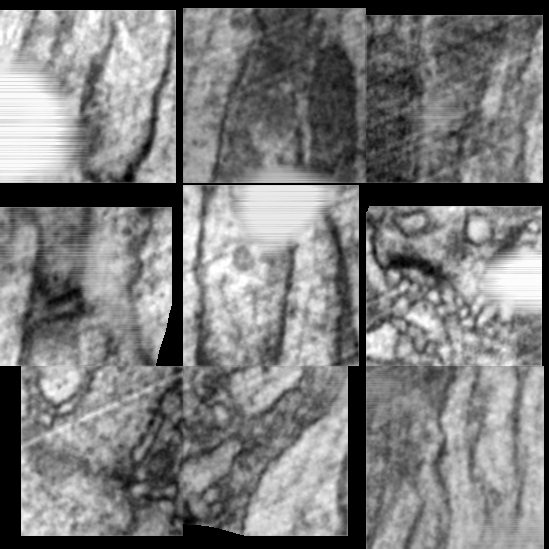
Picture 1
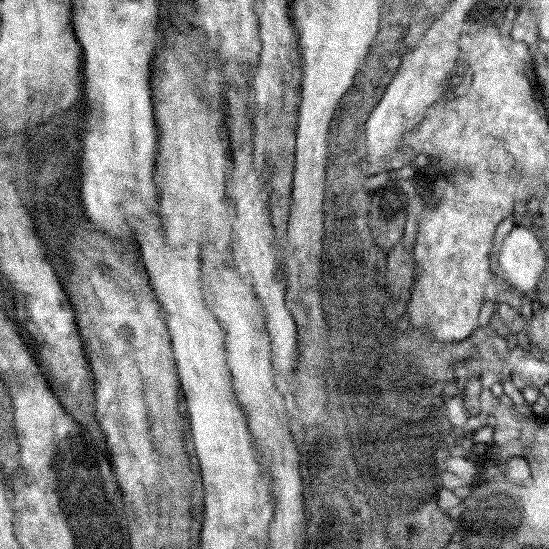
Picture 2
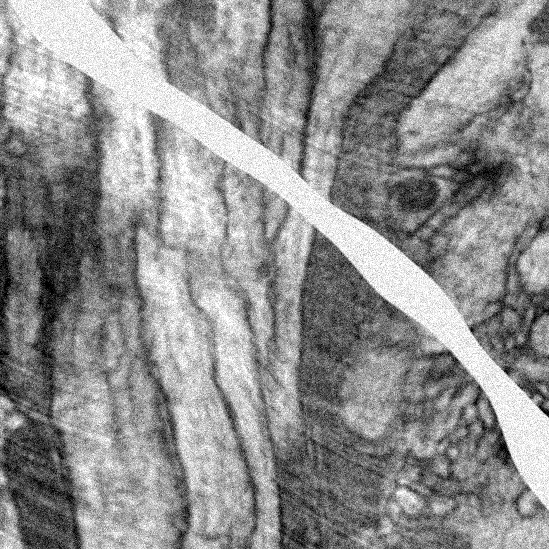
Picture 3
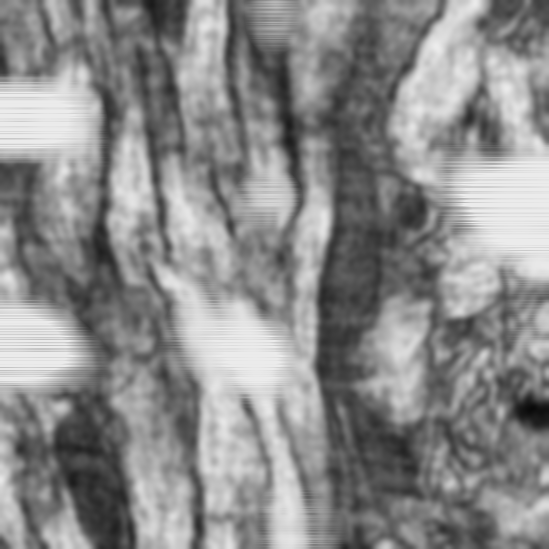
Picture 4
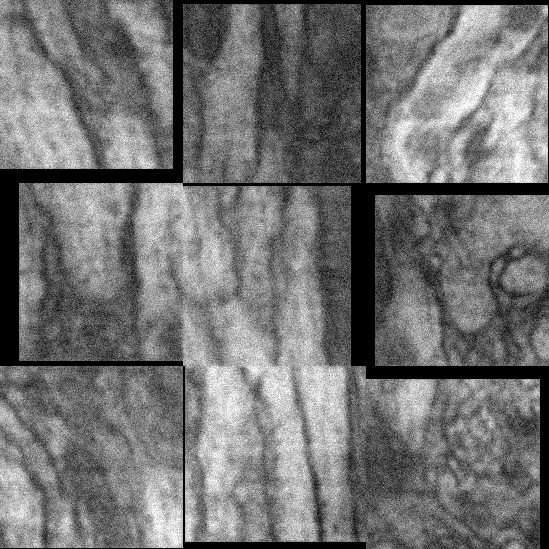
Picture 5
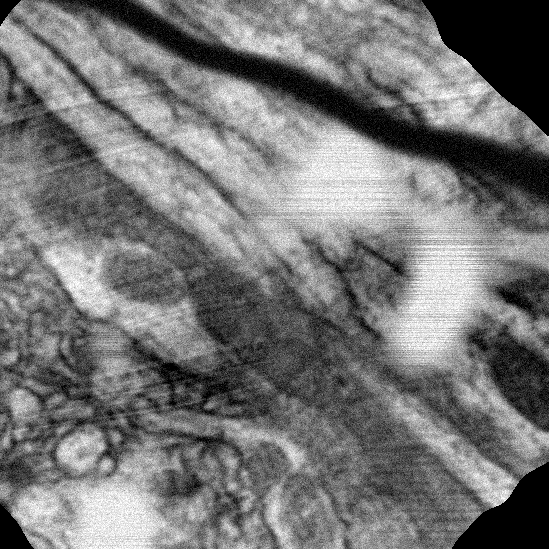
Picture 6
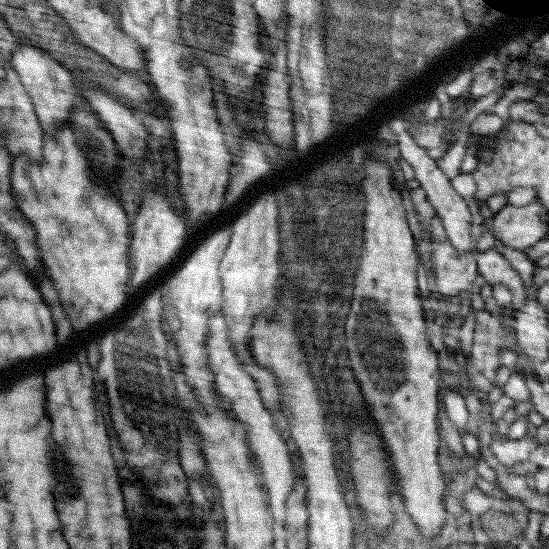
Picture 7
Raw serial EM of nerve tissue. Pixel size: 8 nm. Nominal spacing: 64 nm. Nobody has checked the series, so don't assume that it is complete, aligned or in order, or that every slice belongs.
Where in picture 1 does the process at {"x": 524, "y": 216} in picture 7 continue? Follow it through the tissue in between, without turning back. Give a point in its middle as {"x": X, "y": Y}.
{"x": 64, "y": 374}

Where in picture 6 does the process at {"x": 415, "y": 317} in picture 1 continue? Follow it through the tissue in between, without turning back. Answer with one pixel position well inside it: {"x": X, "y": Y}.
{"x": 1, "y": 384}

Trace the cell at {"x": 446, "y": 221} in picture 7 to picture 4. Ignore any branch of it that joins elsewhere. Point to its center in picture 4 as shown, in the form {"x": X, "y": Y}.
{"x": 487, "y": 1}

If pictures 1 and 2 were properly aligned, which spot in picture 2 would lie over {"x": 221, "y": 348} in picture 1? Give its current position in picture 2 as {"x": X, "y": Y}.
{"x": 114, "y": 255}

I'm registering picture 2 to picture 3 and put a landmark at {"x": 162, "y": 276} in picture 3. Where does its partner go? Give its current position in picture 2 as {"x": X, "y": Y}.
{"x": 176, "y": 285}

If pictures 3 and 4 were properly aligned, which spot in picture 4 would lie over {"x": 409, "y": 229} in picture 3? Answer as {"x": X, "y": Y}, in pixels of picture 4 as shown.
{"x": 407, "y": 246}

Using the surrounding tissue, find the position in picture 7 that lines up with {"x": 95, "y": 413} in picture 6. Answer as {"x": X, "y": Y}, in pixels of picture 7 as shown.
{"x": 487, "y": 252}

